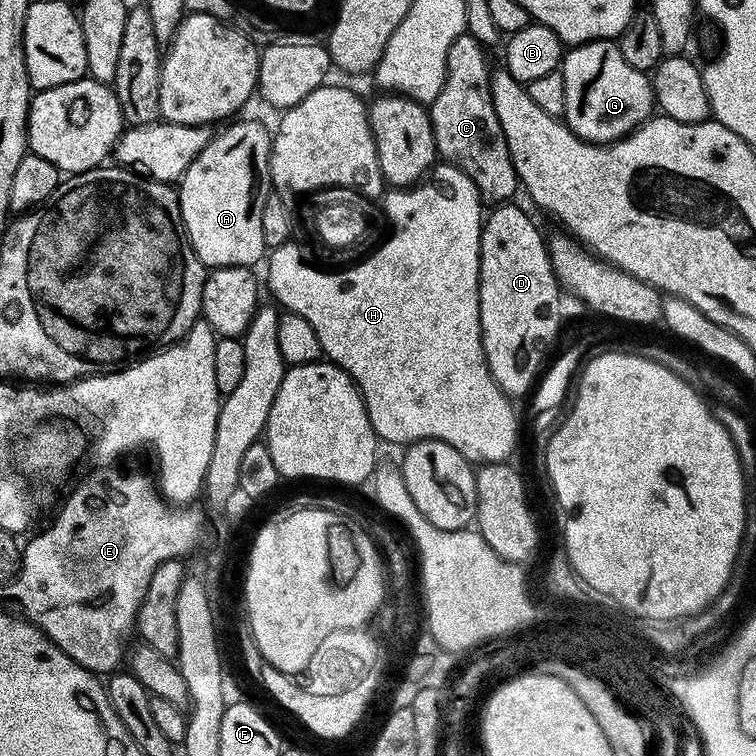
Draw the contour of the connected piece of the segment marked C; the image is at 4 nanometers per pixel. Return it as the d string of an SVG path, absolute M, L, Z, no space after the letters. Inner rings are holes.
M465 34L456 39L446 54L448 73L442 90L431 102L430 115L439 159L462 169L476 183L481 197L487 203L489 200L489 205L499 206L515 197L518 181L498 114L494 114L492 68L487 55L484 45L474 37Z

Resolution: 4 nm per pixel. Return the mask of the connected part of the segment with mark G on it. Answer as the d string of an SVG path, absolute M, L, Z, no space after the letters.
M592 40L589 44L569 47L562 57L562 71L566 82L563 123L587 144L612 144L630 135L653 115L652 81L622 58L619 43Z

